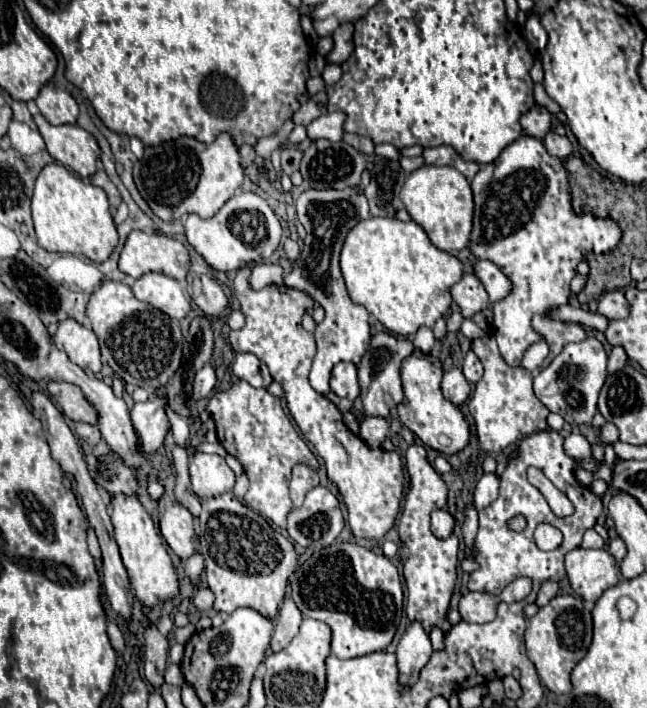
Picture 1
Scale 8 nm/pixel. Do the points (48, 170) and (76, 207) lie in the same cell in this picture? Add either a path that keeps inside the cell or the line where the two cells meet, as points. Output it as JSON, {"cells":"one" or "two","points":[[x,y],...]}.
{"cells":"one","points":[[63,187]]}

